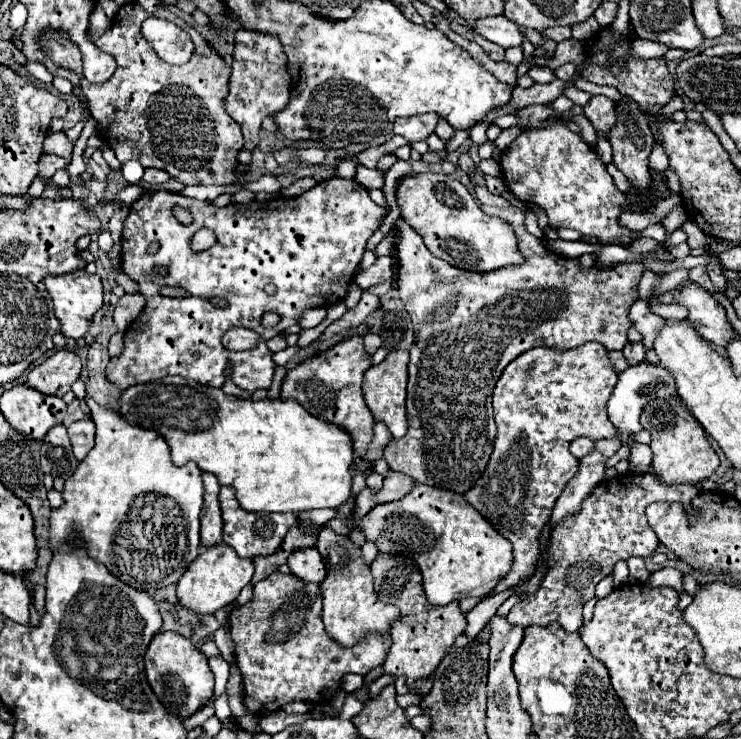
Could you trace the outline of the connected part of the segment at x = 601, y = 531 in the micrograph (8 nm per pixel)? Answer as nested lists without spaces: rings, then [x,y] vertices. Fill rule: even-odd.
[[[618,474],[600,482],[588,494],[580,512],[576,516],[568,516],[568,520],[552,532],[552,568],[548,568],[548,576],[544,576],[540,592],[518,602],[510,610],[508,620],[522,628],[528,628],[530,624],[548,626],[550,622],[558,622],[566,632],[580,630],[582,606],[594,598],[596,584],[612,574],[614,564],[632,556],[646,558],[660,544],[644,516],[644,508],[660,501],[681,502],[688,506],[696,496],[698,490],[694,484],[660,484],[660,480],[650,474]]]

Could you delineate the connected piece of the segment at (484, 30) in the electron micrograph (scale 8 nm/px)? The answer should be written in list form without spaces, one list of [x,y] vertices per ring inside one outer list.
[[[492,16],[492,18],[484,18],[484,20],[476,20],[476,24],[472,26],[472,32],[476,32],[478,36],[482,36],[502,48],[520,46],[524,40],[524,34],[520,32],[518,24],[506,20],[506,16]]]

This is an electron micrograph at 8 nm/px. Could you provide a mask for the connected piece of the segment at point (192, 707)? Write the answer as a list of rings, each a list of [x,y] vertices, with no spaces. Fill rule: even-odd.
[[[160,632],[146,652],[146,676],[156,692],[158,700],[172,712],[172,716],[188,718],[196,714],[214,694],[214,674],[208,666],[208,658],[184,636],[176,632]]]

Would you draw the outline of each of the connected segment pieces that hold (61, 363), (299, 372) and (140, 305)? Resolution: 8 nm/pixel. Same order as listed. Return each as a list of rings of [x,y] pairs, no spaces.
[[[58,350],[42,366],[28,372],[28,386],[42,394],[54,394],[62,384],[74,384],[80,376],[82,362],[74,352]]]
[[[350,336],[338,342],[336,346],[316,354],[316,364],[300,362],[296,368],[290,368],[282,382],[282,392],[280,392],[282,400],[294,398],[312,416],[346,428],[346,432],[352,436],[354,454],[356,454],[358,464],[372,440],[372,426],[374,426],[374,418],[370,418],[370,410],[362,396],[364,372],[370,366],[372,366],[372,358],[364,350],[362,336]]]
[[[124,294],[114,310],[114,322],[118,326],[120,332],[126,330],[126,326],[130,324],[130,320],[134,316],[138,316],[144,310],[144,296],[140,294]]]

